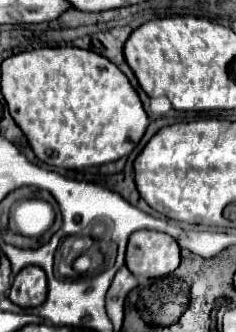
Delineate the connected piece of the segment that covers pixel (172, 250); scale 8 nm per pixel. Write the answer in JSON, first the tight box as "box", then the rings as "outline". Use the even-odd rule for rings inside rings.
{"box":[125,230,179,278],"outline":[[[139,230],[133,232],[127,244],[125,264],[135,276],[161,278],[179,266],[179,244],[163,232]]]}

